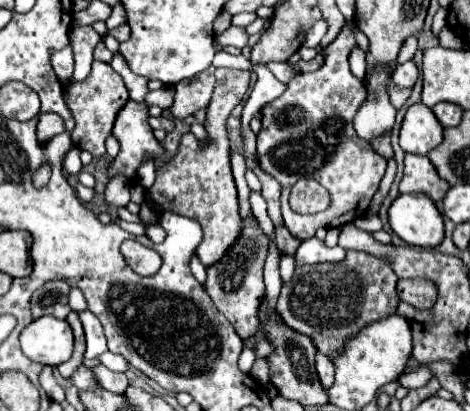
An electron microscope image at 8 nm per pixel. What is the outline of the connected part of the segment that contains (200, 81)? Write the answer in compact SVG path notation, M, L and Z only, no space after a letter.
M209 66L201 74L181 80L175 86L175 118L185 118L191 116L199 108L207 108L213 88L215 88L215 68Z

